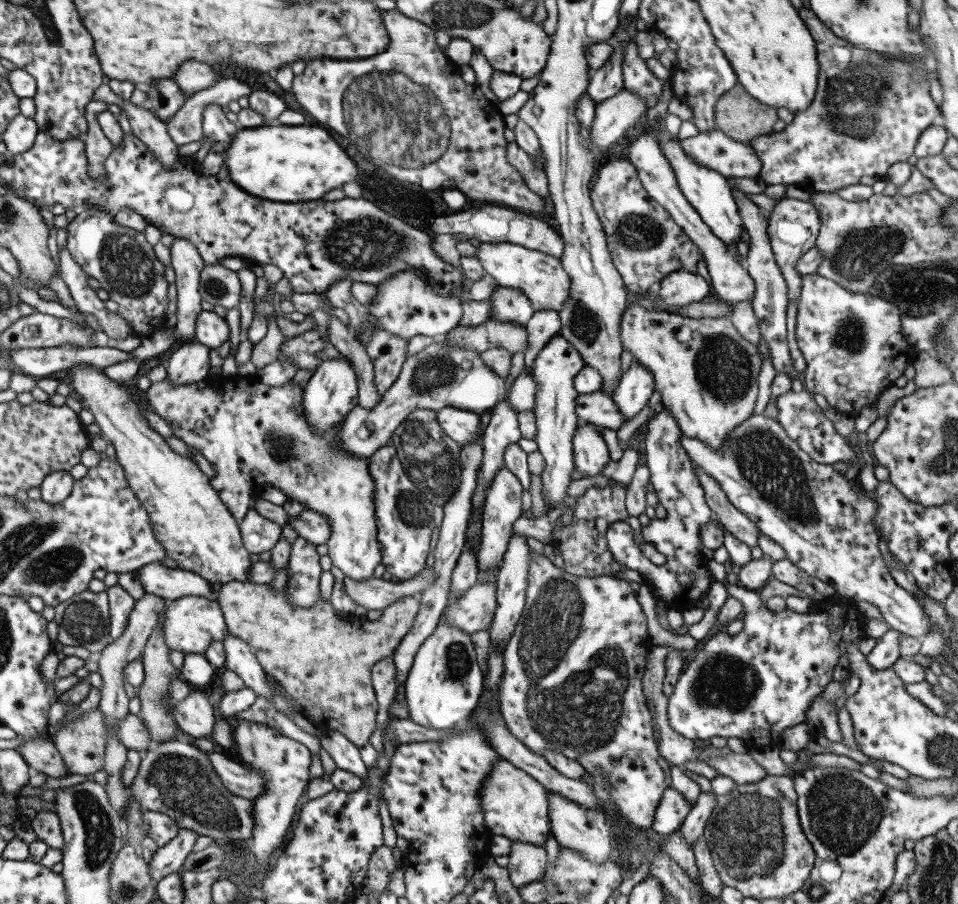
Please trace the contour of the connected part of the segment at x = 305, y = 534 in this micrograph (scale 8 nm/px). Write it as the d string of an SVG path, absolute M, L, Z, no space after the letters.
M305 509L298 517L288 516L286 524L296 530L295 534L305 543L325 544L330 533L327 519L314 510Z

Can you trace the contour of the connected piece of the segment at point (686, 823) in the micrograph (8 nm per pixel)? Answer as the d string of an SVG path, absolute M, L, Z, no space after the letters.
M701 791L681 821L681 836L690 848L695 841L703 837L703 828L710 821L709 818L716 803L715 799L715 794Z

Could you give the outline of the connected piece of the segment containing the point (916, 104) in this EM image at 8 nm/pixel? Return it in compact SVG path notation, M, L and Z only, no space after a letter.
M802 6L797 12L814 40L818 66L817 89L809 107L793 114L793 120L783 130L746 142L761 163L757 176L768 185L795 185L812 193L833 193L843 186L857 184L861 176L885 175L894 162L906 162L914 152L919 135L937 122L939 117L938 107L929 96L927 82L911 74L913 68L909 66L909 61L884 57L848 45L848 42L836 37L811 9Z

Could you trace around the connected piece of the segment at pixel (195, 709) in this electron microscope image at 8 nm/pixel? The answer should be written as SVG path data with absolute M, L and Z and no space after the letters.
M193 689L173 707L172 717L176 726L183 733L193 738L203 738L211 735L215 709L207 701L201 689Z

